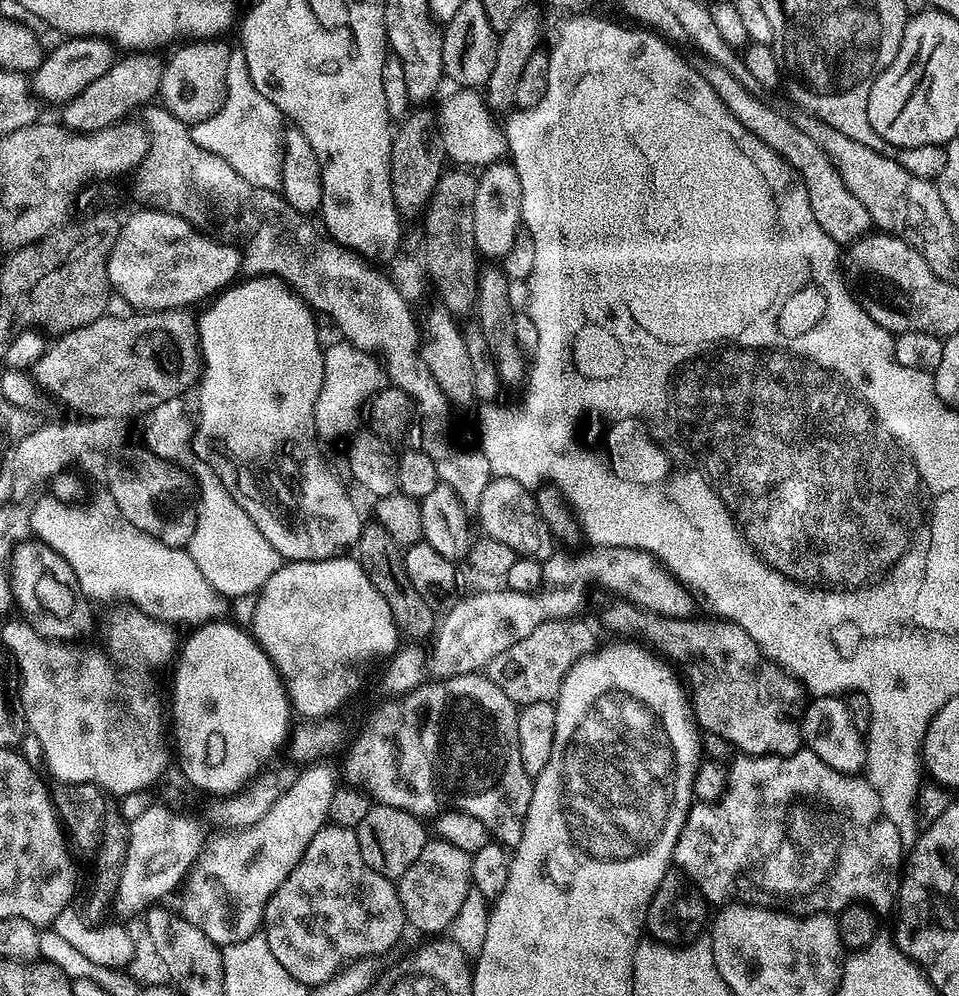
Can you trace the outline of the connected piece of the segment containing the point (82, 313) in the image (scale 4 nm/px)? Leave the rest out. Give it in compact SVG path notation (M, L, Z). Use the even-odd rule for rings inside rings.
M90 236L90 240L84 238L76 244L76 248L70 250L60 264L46 274L40 274L40 286L34 292L32 304L15 309L13 329L39 330L44 334L52 332L51 335L57 337L105 315L109 311L108 255L111 252L108 236Z

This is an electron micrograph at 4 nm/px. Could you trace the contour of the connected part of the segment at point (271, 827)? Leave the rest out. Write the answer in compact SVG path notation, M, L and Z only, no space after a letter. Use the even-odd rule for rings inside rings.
M320 766L309 767L312 768L309 772L297 775L278 798L278 802L274 802L274 806L270 806L270 810L266 810L266 814L262 814L258 822L254 822L249 828L225 831L225 836L220 836L217 840L209 839L204 851L197 856L192 871L182 885L182 914L191 924L201 928L210 942L227 946L257 935L264 923L266 902L270 902L274 890L278 890L278 886L286 882L290 870L298 866L306 846L310 846L310 838L314 838L314 834L318 834L318 830L329 823L330 798L334 798L338 784L330 769L316 767Z

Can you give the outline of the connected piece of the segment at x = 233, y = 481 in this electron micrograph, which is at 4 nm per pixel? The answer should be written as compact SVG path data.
M275 276L241 279L235 286L225 288L208 306L198 316L202 355L198 381L200 421L194 424L192 449L220 475L238 506L262 530L262 538L285 561L330 560L347 553L344 551L360 538L362 519L349 489L334 478L329 461L323 460L316 449L314 410L324 377L324 348L316 333L317 317Z

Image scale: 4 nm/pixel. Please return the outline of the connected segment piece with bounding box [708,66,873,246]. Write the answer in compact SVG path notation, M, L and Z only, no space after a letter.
M715 66L710 70L708 77L711 88L722 98L723 104L746 126L748 132L752 132L756 137L762 139L762 142L766 142L803 178L803 184L810 197L811 210L819 224L818 230L823 235L825 233L831 239L829 240L831 243L838 246L848 246L863 239L873 227L871 216L866 207L846 188L844 180L840 178L838 170L834 168L824 151L815 145L807 135L801 133L794 124L777 114L769 103L752 96L726 70Z

